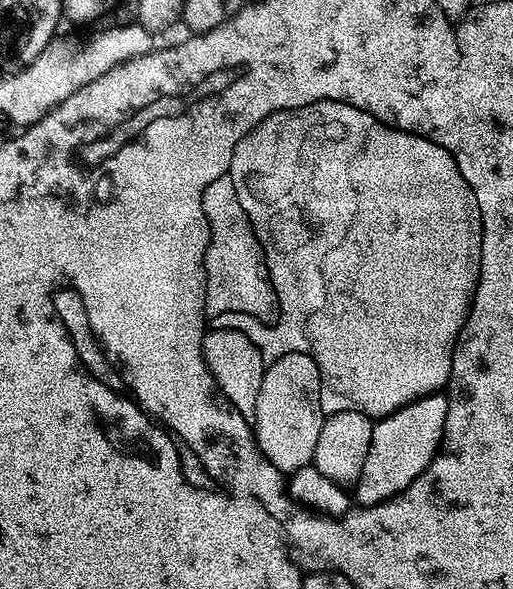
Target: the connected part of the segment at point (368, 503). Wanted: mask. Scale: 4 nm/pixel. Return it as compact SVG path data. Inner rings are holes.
M435 388L435 392L421 399L415 399L397 411L369 418L369 440L367 440L365 456L357 476L353 478L353 504L357 514L366 514L369 510L377 510L377 506L389 506L389 502L395 502L395 490L401 490L405 486L397 480L403 474L407 474L407 460L409 456L415 456L417 438L423 442L423 460L425 460L423 466L433 462L435 456L433 438L435 434L437 438L443 436L445 414L448 412L447 396L449 396L447 388Z

